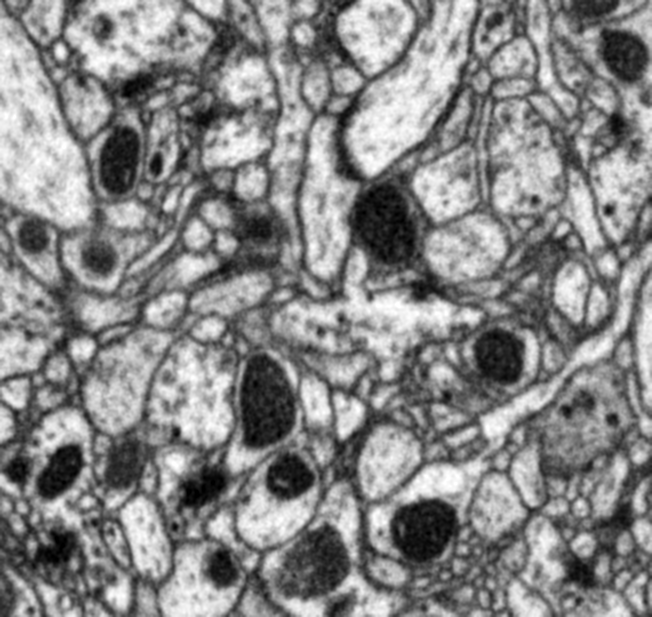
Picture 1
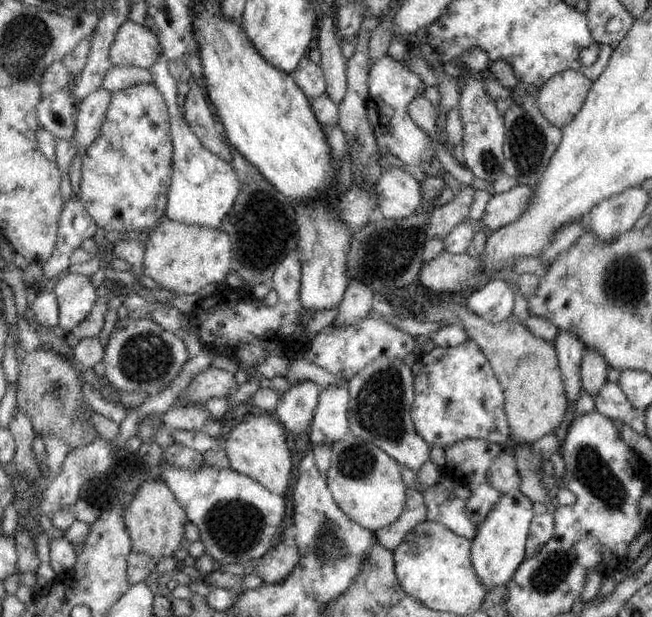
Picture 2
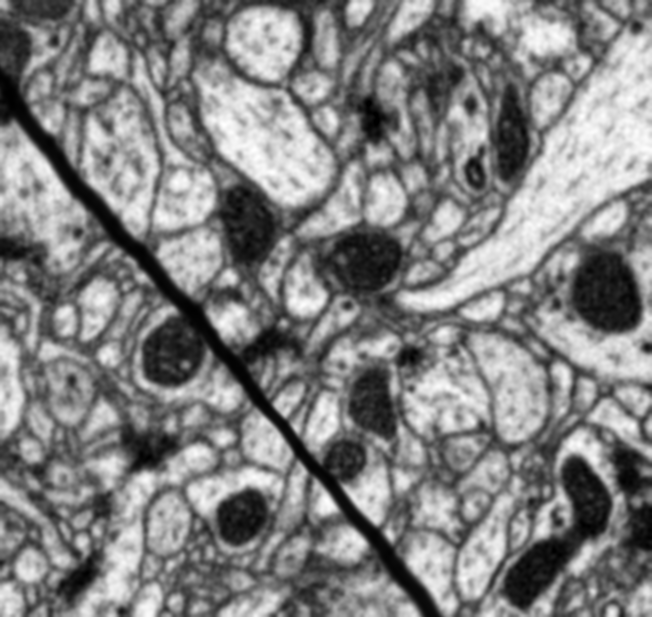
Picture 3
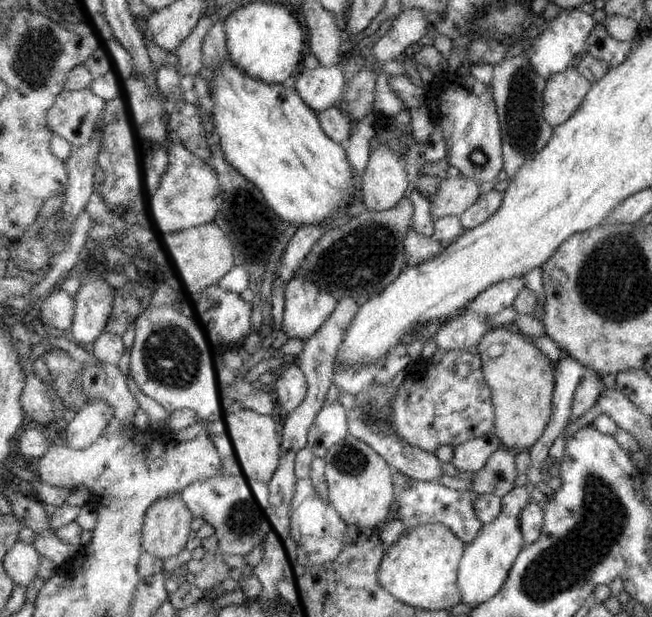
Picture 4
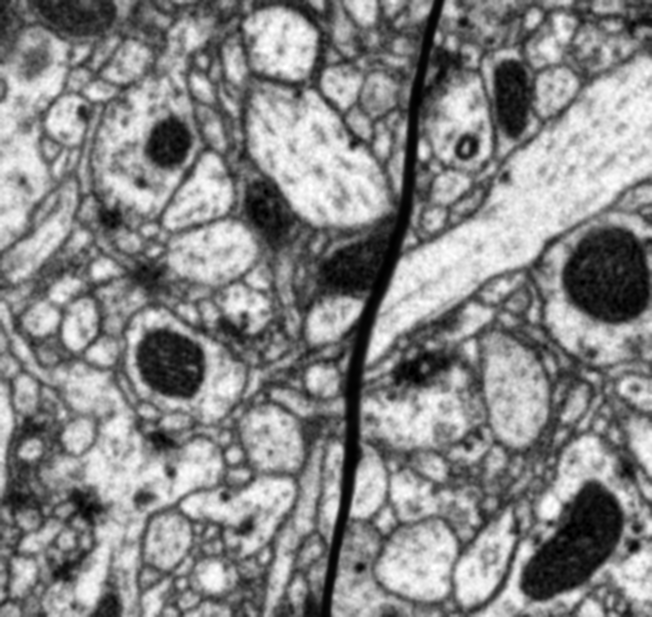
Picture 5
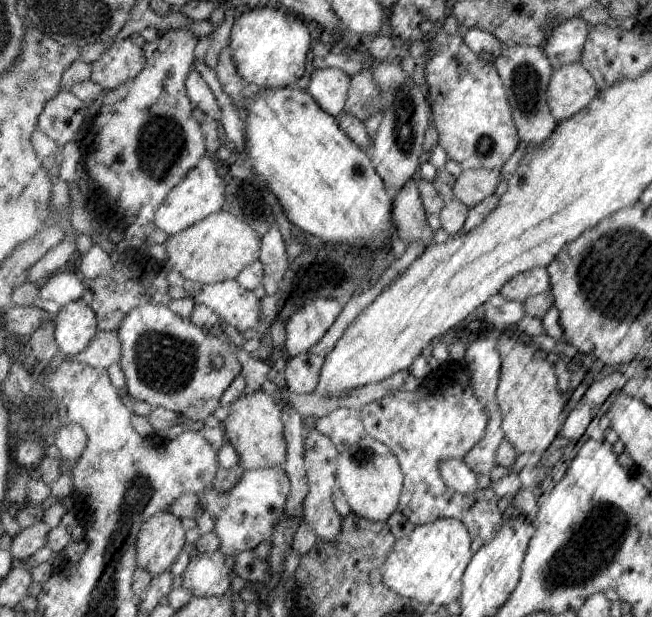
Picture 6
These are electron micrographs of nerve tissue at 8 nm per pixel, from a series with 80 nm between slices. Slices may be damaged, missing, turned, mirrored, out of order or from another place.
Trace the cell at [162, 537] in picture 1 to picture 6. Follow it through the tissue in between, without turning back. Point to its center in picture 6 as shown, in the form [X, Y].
[492, 577]

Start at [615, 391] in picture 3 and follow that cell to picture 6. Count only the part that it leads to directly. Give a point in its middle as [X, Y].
[649, 390]

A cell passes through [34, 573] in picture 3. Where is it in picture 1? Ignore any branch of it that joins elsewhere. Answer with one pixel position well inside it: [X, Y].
[647, 536]

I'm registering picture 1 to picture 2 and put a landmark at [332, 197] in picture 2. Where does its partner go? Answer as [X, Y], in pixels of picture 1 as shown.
[319, 181]

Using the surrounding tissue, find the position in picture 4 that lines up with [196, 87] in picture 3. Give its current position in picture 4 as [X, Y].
[203, 83]

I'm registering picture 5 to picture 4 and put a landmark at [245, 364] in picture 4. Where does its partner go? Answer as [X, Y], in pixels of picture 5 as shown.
[269, 362]

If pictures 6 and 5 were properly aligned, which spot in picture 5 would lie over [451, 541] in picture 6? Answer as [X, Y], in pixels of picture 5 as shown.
[440, 540]

